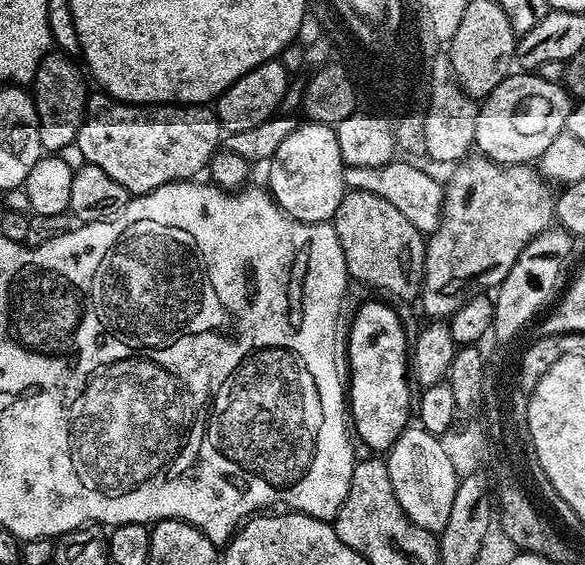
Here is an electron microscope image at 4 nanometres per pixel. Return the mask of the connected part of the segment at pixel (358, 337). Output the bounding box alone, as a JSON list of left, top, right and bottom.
[348,302,412,451]

